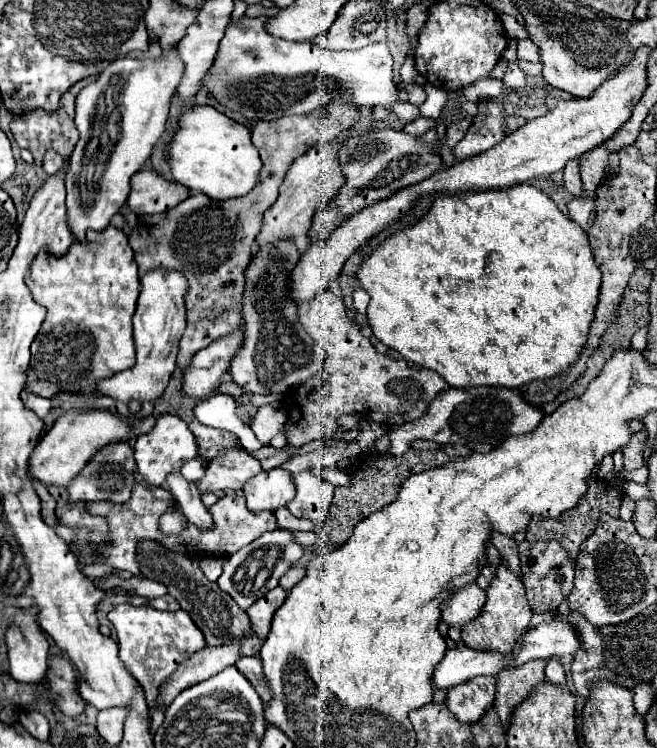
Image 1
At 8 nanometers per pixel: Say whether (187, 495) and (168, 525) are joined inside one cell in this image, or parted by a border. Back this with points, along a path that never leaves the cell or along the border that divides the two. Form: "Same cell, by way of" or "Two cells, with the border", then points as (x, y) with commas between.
Two cells, with the border (171, 496), (174, 496), (178, 500), (180, 509), (182, 510), (182, 513), (186, 516), (187, 522)

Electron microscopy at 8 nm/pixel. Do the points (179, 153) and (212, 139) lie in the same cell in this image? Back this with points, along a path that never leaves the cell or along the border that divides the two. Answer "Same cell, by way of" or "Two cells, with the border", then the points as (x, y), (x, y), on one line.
Same cell, by way of (181, 155), (193, 146)

